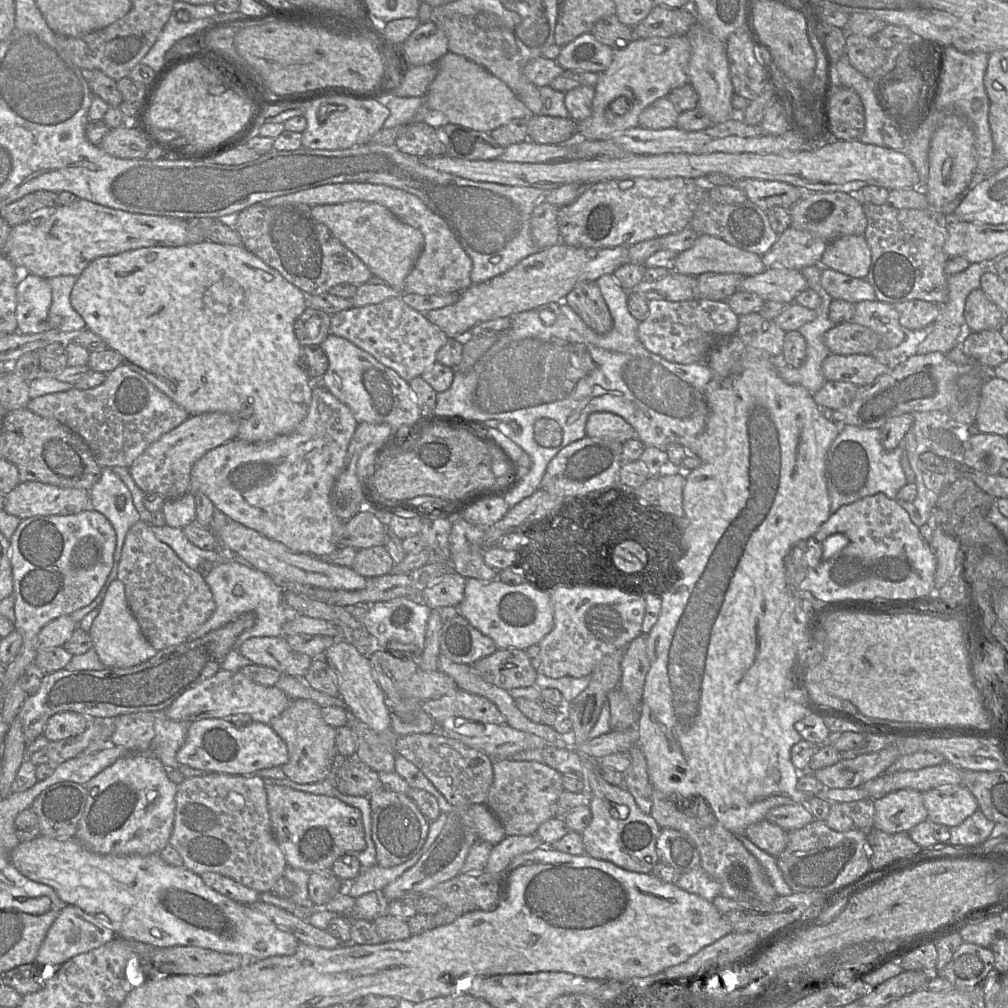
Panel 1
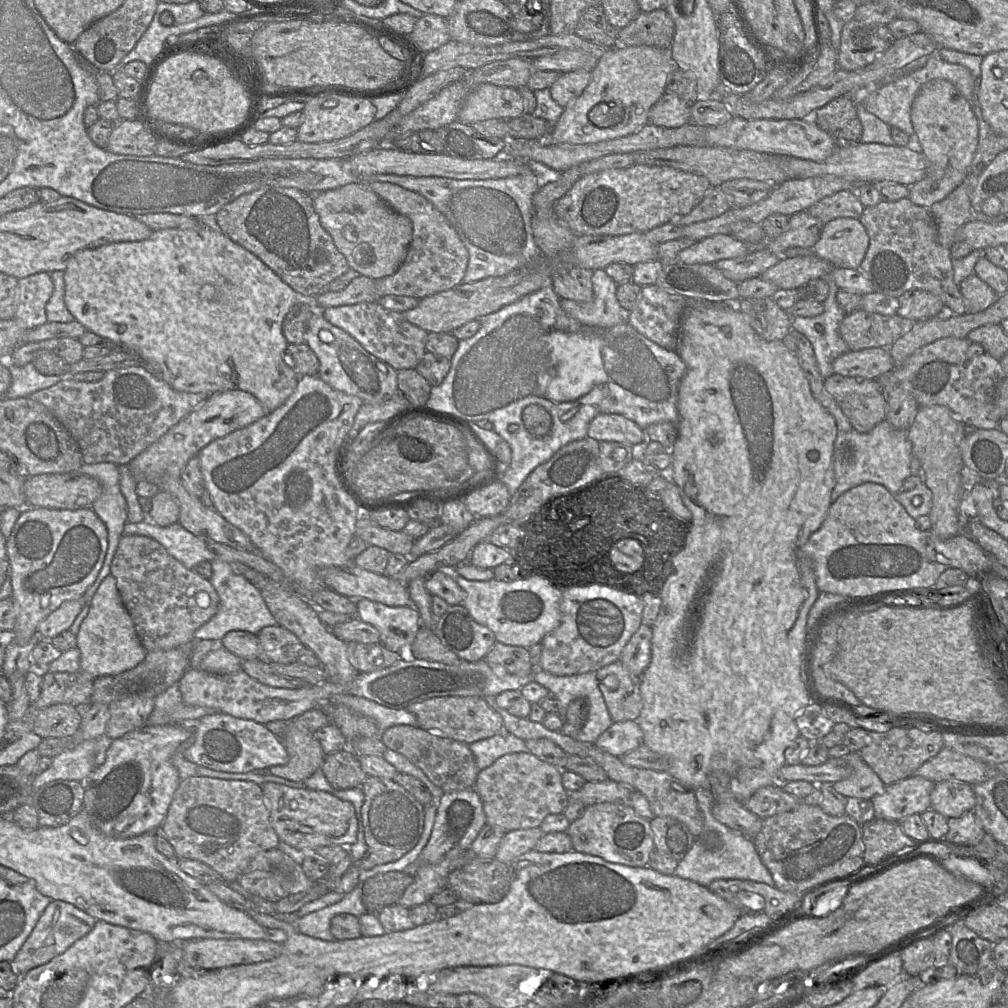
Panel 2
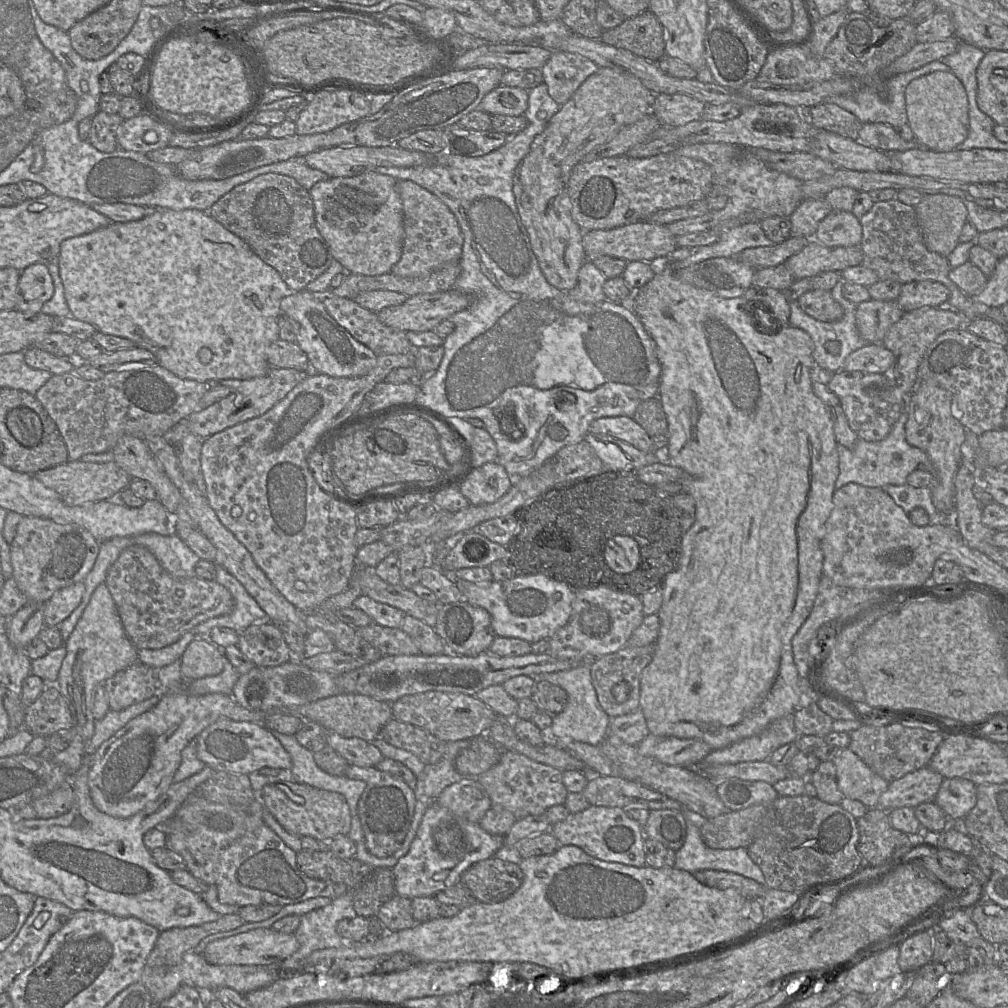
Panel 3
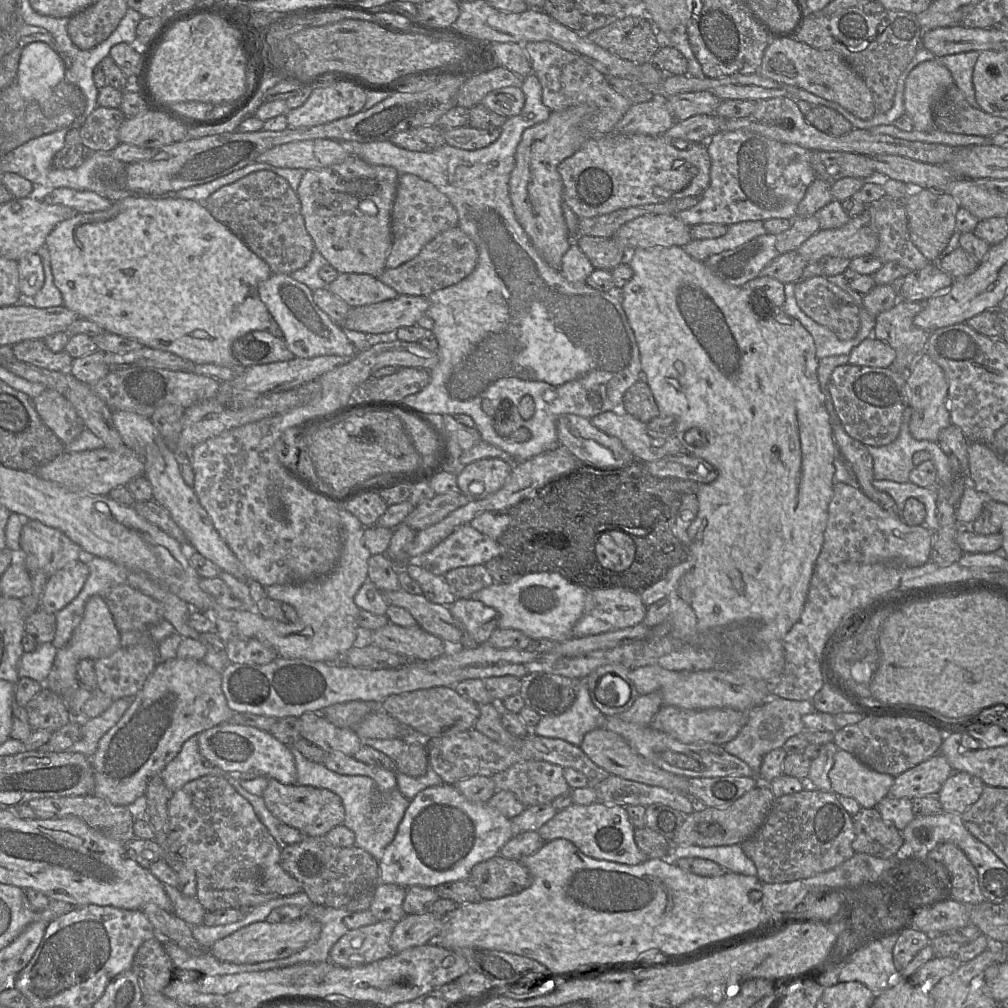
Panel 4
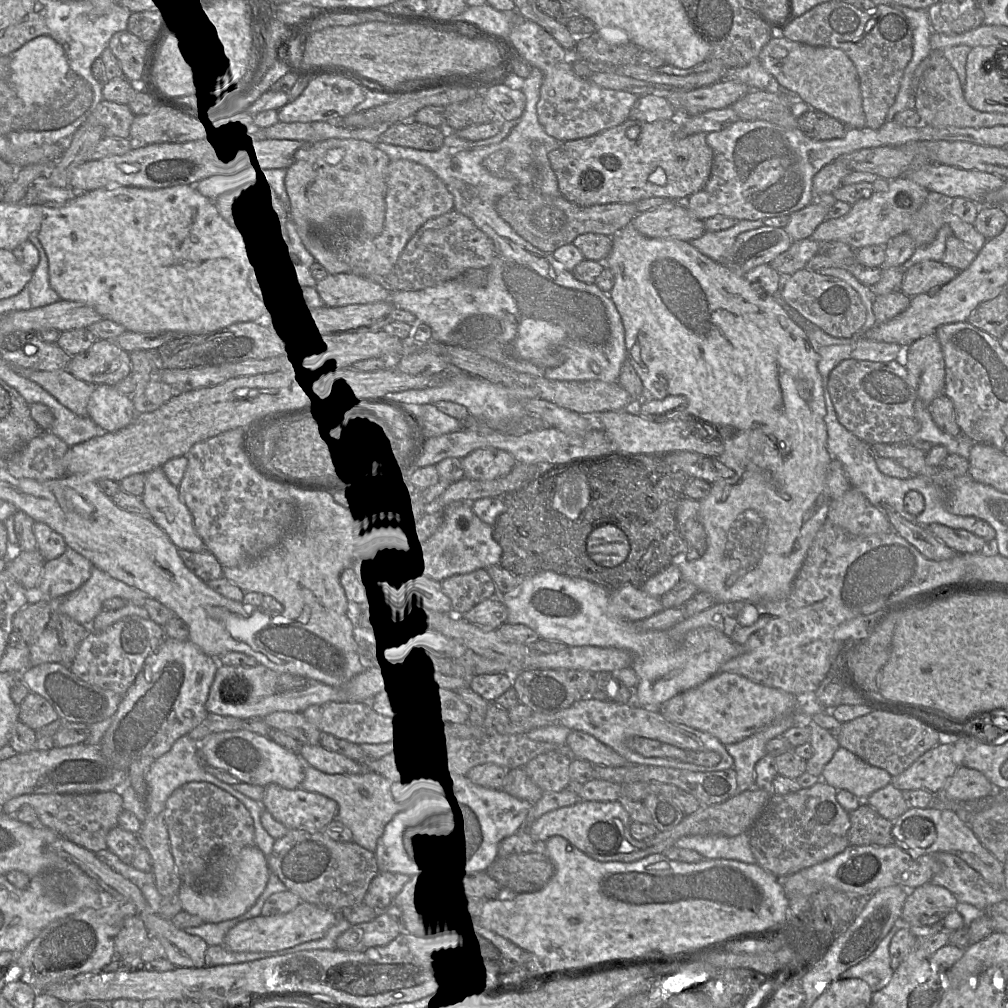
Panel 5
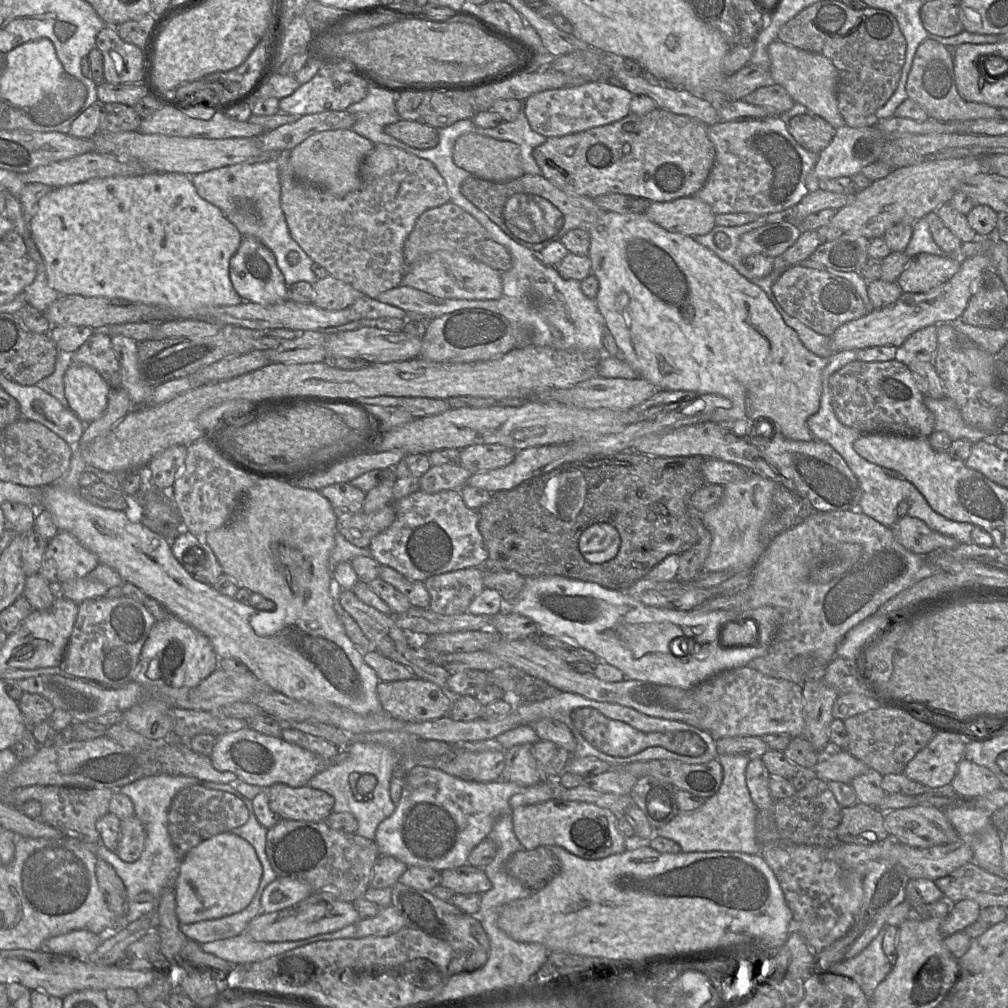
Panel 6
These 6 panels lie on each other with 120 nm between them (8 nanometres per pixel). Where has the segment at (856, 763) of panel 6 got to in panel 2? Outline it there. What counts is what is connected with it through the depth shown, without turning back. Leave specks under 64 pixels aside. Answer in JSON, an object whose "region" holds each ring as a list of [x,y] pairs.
{"region":[[[860,761],[848,778],[835,782],[833,787],[846,797],[871,800],[882,794],[886,785],[868,764]]]}

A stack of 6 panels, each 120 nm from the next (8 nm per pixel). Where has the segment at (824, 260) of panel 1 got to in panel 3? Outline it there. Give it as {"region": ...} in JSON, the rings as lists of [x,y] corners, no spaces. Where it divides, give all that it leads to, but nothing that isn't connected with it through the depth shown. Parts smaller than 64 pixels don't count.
{"region":[[[831,210],[819,223],[813,238],[827,247],[860,246],[862,226],[853,213]]]}

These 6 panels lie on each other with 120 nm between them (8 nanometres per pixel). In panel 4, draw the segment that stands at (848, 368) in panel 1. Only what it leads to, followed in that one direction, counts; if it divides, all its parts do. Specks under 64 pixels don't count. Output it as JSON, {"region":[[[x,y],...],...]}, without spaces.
{"region":[[[871,336],[852,349],[848,364],[887,368],[892,365],[895,358],[896,352],[889,344]]]}

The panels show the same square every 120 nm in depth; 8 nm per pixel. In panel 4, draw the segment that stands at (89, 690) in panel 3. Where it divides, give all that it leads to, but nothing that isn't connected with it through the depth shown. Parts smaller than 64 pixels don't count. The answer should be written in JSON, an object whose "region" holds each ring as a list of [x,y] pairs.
{"region":[[[99,595],[92,596],[85,605],[80,624],[75,628],[69,642],[58,650],[55,657],[53,667],[59,676],[61,688],[76,690],[81,685],[77,677],[77,666],[81,660],[105,658],[121,647],[121,635],[114,623],[105,598]]]}

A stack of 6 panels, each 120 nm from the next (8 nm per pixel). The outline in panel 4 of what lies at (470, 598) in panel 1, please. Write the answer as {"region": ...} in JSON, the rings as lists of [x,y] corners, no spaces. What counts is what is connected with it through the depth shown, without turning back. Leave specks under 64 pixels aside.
{"region":[[[554,572],[527,574],[508,584],[493,583],[472,595],[472,599],[499,613],[497,627],[522,631],[531,639],[548,639],[555,643],[571,637],[571,631],[585,609],[585,590]]]}

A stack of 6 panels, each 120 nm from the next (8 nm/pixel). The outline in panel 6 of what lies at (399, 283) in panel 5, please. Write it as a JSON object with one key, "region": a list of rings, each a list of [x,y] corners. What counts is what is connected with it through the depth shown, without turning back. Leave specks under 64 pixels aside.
{"region":[[[451,202],[425,211],[416,221],[404,245],[405,272],[426,255],[440,250],[462,253],[500,272],[512,267],[510,252],[473,216]]]}

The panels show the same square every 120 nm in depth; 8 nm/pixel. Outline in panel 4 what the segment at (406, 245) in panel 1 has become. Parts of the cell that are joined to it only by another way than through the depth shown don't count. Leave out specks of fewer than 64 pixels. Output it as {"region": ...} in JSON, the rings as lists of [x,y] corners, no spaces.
{"region":[[[348,156],[332,166],[307,170],[302,177],[297,195],[305,227],[315,249],[339,273],[367,274],[378,278],[386,269],[386,260],[392,247],[391,214],[399,175],[393,167],[372,165],[357,156]]]}

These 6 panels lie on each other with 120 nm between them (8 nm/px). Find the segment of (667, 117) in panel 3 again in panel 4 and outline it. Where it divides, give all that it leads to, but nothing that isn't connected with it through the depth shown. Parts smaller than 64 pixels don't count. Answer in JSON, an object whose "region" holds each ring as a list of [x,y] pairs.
{"region":[[[707,91],[678,93],[667,98],[676,121],[683,121],[696,115],[714,114],[722,101]]]}

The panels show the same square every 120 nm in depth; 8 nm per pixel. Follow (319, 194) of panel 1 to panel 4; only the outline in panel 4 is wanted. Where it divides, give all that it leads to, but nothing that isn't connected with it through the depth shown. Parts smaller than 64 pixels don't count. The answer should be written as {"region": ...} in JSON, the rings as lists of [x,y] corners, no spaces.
{"region":[[[400,174],[391,214],[392,247],[386,268],[397,268],[413,259],[438,234],[458,224],[457,211],[445,194],[414,174]]]}

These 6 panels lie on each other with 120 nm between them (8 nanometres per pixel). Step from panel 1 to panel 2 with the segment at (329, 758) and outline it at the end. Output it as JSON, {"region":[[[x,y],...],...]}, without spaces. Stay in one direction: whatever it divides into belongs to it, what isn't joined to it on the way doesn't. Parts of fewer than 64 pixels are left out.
{"region":[[[299,720],[287,722],[286,732],[281,739],[287,749],[289,761],[285,765],[271,766],[275,776],[296,782],[305,782],[315,771],[322,768],[325,753],[313,732]]]}

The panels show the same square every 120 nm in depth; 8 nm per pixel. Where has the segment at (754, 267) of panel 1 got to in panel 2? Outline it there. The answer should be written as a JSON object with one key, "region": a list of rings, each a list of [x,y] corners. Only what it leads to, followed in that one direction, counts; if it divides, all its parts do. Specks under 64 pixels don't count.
{"region":[[[716,234],[680,251],[676,260],[685,264],[714,264],[722,259],[733,259],[749,253],[748,245],[732,235]]]}

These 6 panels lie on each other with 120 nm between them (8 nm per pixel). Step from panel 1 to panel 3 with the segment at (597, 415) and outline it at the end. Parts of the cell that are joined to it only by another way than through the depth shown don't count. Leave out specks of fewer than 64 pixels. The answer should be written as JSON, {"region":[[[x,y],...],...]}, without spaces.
{"region":[[[628,416],[598,418],[591,423],[589,432],[620,439],[643,452],[655,451],[652,437],[639,423]]]}

